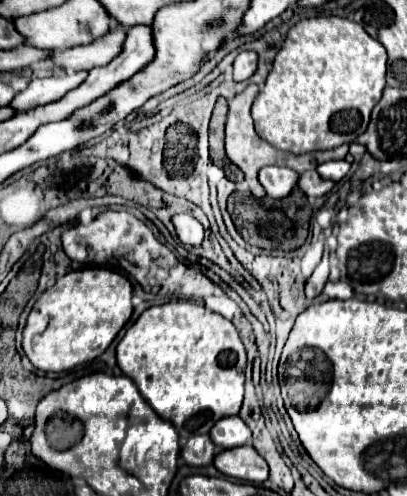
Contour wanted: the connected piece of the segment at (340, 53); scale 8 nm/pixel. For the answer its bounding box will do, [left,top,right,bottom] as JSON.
[252,16,386,154]

